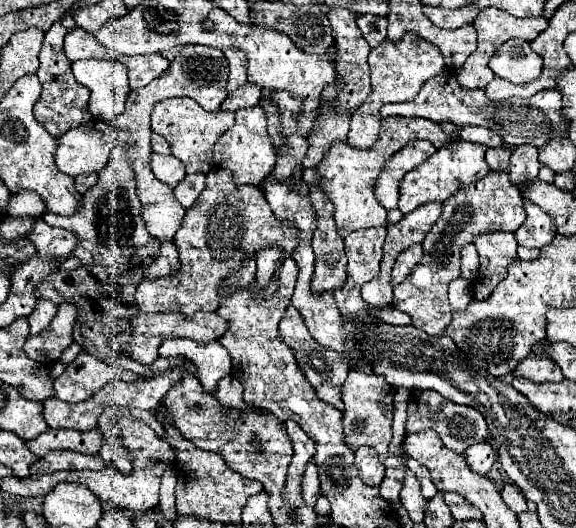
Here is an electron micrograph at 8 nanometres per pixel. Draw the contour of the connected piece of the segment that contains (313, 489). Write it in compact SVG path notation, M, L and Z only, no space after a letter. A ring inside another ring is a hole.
M309 462L305 474L303 474L303 484L301 484L301 490L303 490L303 498L305 498L305 504L307 506L315 506L317 504L317 498L319 498L319 476L317 476L317 466L313 462Z

